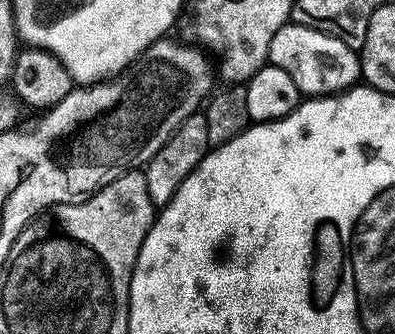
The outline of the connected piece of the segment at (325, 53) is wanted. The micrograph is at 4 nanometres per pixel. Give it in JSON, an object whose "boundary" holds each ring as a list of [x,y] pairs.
{"boundary":[[[289,20],[281,28],[277,28],[277,36],[273,36],[273,44],[269,44],[269,52],[267,53],[267,62],[277,68],[282,68],[284,72],[289,72],[289,77],[293,80],[293,84],[297,84],[300,95],[310,96],[312,98],[322,98],[328,94],[342,94],[344,90],[351,89],[352,86],[356,85],[360,81],[361,71],[359,68],[359,55],[353,48],[349,48],[349,44],[345,44],[341,40],[337,40],[337,36],[329,36],[325,32],[320,30],[314,30],[308,26],[302,26],[299,22]]]}

